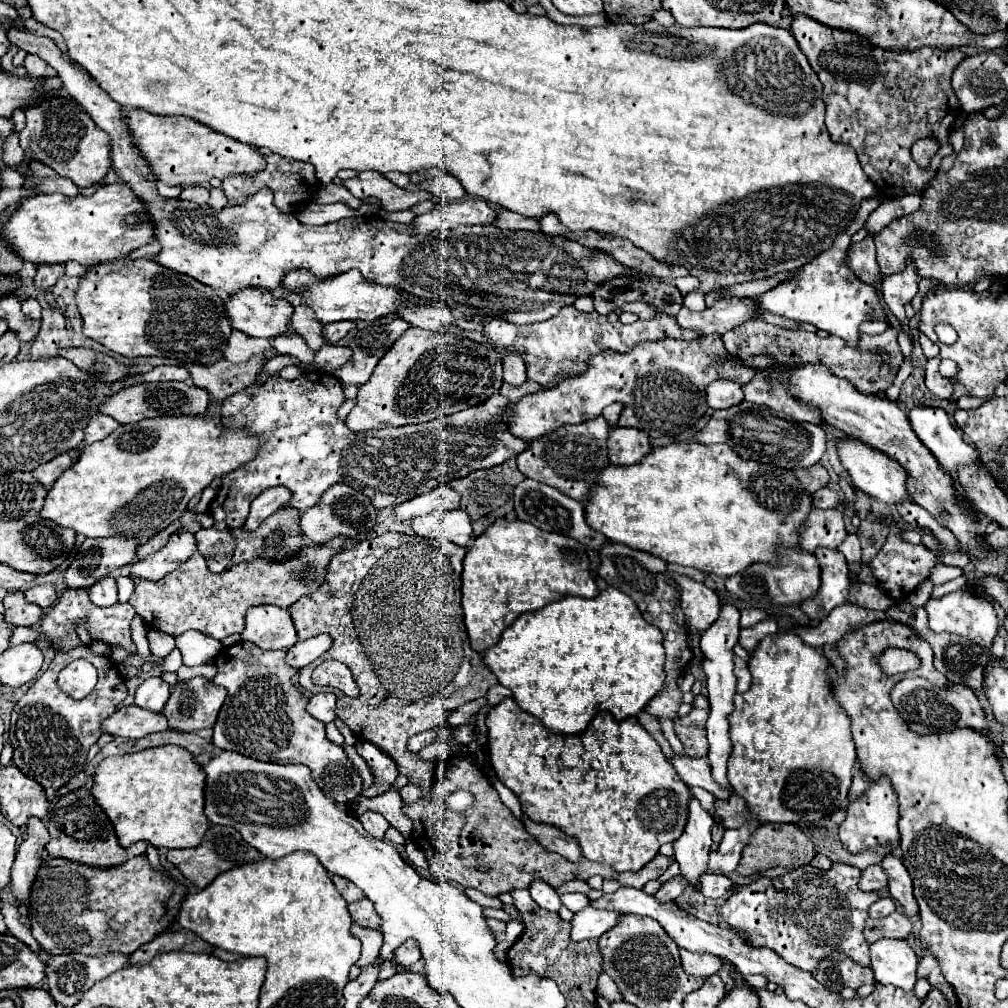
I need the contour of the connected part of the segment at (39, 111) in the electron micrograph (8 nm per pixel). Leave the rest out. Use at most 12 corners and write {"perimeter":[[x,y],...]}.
{"perimeter":[[73,98],[29,108],[19,144],[75,186],[111,170],[109,134]]}

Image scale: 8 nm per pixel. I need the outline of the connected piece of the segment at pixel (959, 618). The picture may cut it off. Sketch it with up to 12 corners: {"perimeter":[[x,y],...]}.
{"perimeter":[[965,588],[925,604],[929,628],[991,648],[997,614]]}

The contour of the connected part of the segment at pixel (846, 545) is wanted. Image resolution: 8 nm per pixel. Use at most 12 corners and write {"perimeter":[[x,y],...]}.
{"perimeter":[[847,534],[837,550],[849,564],[861,560],[855,534]]}

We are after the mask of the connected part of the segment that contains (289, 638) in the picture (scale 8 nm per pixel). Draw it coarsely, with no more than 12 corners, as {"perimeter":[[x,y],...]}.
{"perimeter":[[261,604],[247,610],[241,638],[261,650],[297,642],[291,614]]}

